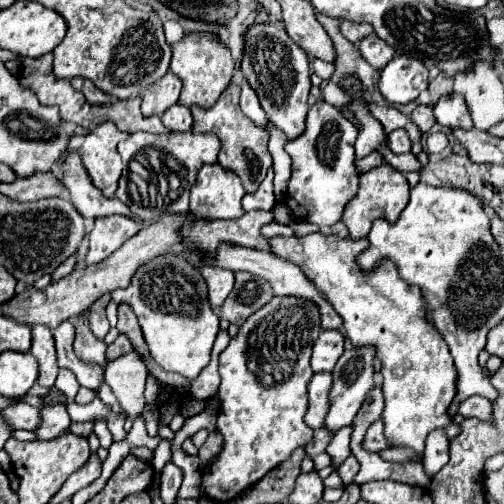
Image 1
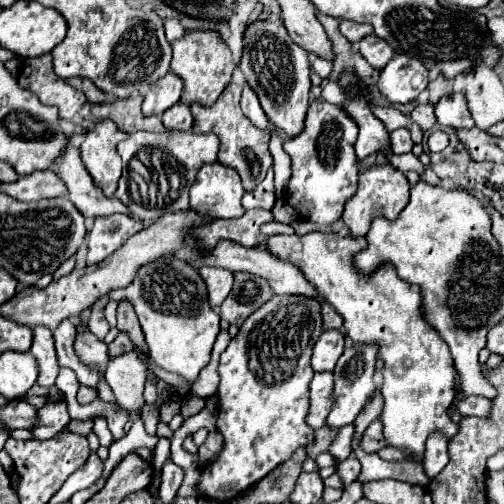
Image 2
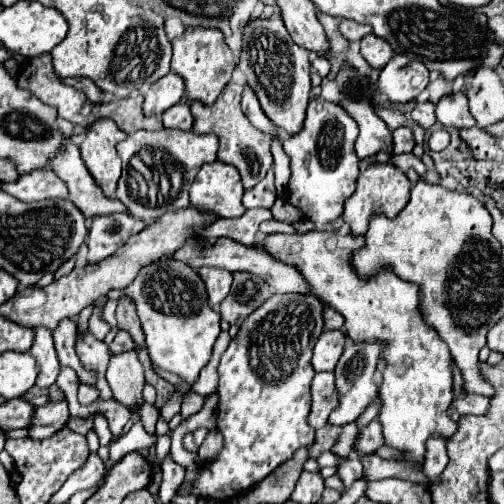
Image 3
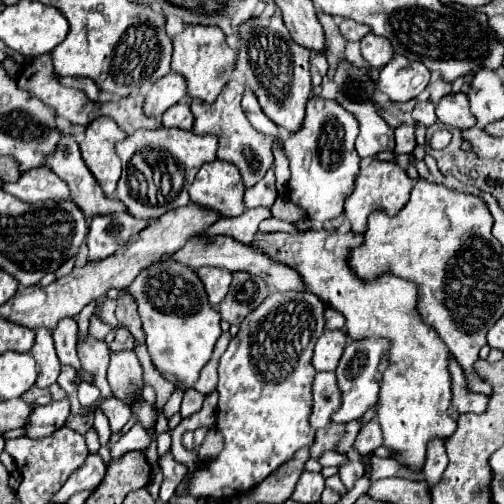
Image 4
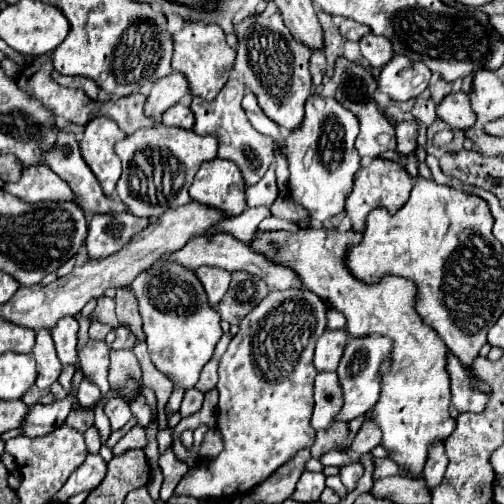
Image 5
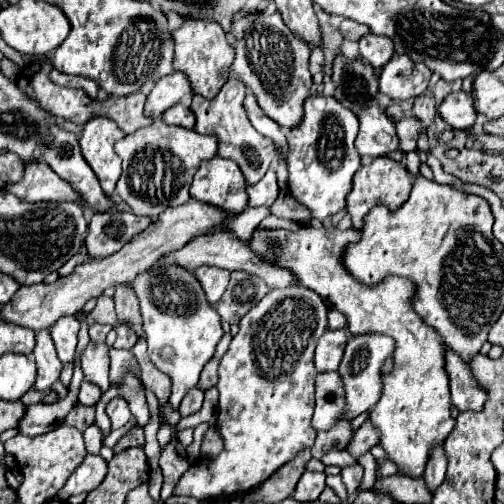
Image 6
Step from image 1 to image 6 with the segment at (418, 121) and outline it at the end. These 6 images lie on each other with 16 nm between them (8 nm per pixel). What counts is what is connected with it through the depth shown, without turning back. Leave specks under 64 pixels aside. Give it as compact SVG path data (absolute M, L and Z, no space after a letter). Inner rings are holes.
M418 96L416 102L414 102L414 108L412 108L412 116L416 116L422 124L430 126L434 122L434 118L436 118L436 102L434 102L434 98L432 96L428 96L428 98Z

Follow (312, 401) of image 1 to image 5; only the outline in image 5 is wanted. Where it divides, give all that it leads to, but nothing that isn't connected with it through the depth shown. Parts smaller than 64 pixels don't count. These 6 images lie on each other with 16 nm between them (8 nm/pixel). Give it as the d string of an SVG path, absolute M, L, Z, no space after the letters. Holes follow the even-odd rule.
M320 372L314 380L312 428L322 430L334 424L334 414L342 408L342 390L336 372Z

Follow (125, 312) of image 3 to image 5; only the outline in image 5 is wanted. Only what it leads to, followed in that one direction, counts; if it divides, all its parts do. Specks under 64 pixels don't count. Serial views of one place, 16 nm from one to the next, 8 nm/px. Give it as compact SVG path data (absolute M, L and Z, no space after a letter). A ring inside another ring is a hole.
M120 288L116 294L116 316L118 316L120 326L126 326L132 330L132 334L136 336L136 342L144 340L138 304L136 304L136 298L132 296L132 292L128 288Z

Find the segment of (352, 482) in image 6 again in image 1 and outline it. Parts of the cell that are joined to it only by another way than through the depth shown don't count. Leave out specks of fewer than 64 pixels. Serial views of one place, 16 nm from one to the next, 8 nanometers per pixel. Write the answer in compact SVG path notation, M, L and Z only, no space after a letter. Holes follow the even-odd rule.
M350 454L350 456L340 464L338 474L340 474L342 482L344 482L344 484L348 484L348 482L354 478L354 474L356 474L356 472L358 472L358 460L354 458L354 454Z

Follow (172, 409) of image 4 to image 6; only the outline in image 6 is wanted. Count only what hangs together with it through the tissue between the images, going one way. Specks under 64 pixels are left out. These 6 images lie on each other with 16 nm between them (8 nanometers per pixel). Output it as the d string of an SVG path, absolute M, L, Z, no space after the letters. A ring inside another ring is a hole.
M156 262L154 268L142 272L132 282L132 290L136 292L140 302L150 360L160 372L170 376L172 396L168 404L170 408L178 410L178 404L184 394L198 384L198 376L204 364L212 358L216 344L224 334L220 326L220 316L208 304L206 294L196 276L178 264Z

